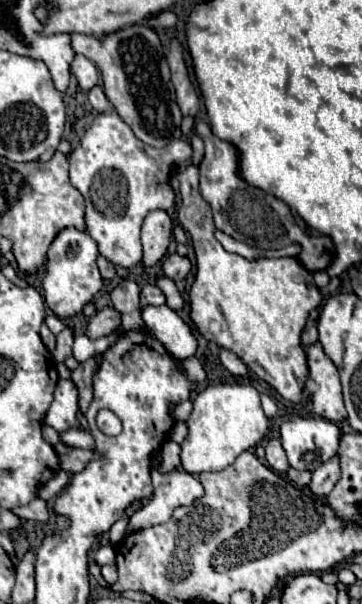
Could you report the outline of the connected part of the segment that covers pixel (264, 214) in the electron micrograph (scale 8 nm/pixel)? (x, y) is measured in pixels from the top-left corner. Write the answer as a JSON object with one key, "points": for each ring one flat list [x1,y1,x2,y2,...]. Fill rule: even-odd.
{"points":[[199,121,195,125,195,133,205,143,205,157,199,165,199,191,201,191,201,197,211,207,217,229,221,229,223,233,231,235,233,239,247,243,249,247,257,247,257,249,275,251,275,249,283,249,291,243,297,243,297,245,301,245,299,259,301,259,303,267,311,273,323,271,333,263,335,245,327,235,319,235,319,237,307,235,305,231,299,229,299,225,295,223,295,219,291,215,291,209,281,199,245,183,237,175,237,151,233,145,215,137,211,133,209,123,205,123,205,121]]}

